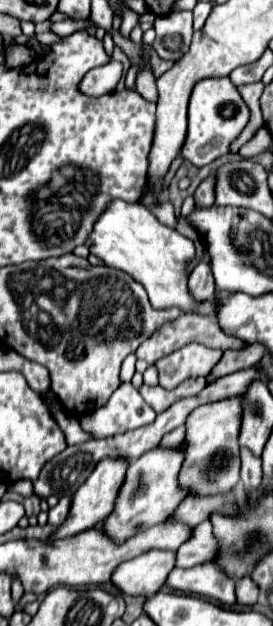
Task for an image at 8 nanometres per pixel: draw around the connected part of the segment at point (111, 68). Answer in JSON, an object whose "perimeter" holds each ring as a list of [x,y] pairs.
{"perimeter":[[[111,60],[105,66],[97,66],[97,68],[89,70],[83,76],[83,80],[79,82],[79,90],[87,96],[93,96],[93,98],[109,94],[115,90],[117,82],[121,80],[121,72],[123,72],[121,64]]]}

